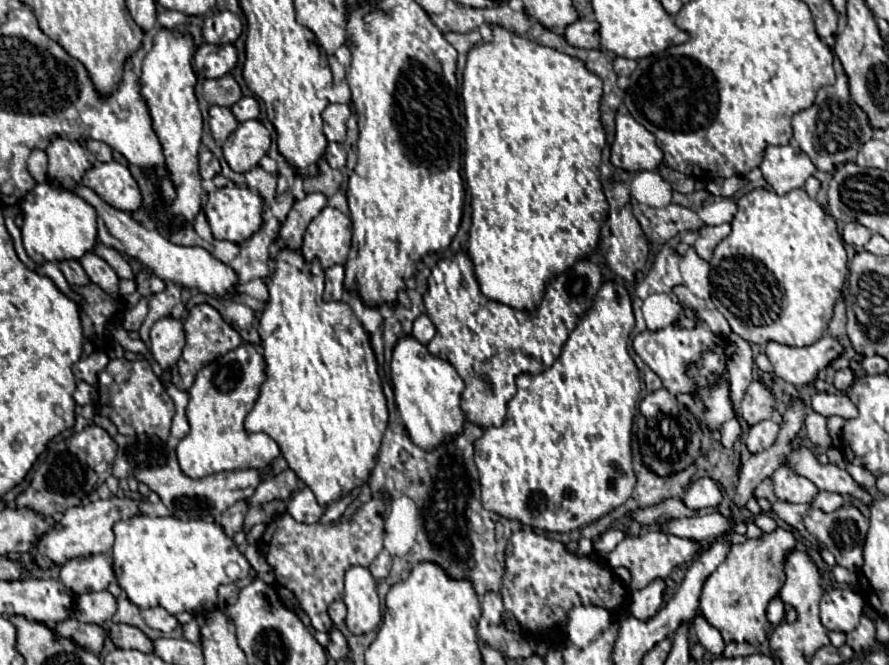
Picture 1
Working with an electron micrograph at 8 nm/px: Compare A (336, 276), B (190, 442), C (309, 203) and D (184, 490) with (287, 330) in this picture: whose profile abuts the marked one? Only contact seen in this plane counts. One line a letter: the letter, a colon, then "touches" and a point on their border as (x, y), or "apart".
A: touches (324, 288)
B: touches (253, 406)
C: touches (291, 247)
D: touches (285, 460)

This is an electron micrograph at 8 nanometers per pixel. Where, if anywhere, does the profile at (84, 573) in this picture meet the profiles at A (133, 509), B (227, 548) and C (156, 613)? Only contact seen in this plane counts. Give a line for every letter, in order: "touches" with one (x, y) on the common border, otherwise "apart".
A: touches (86, 556)
B: touches (113, 567)
C: apart

